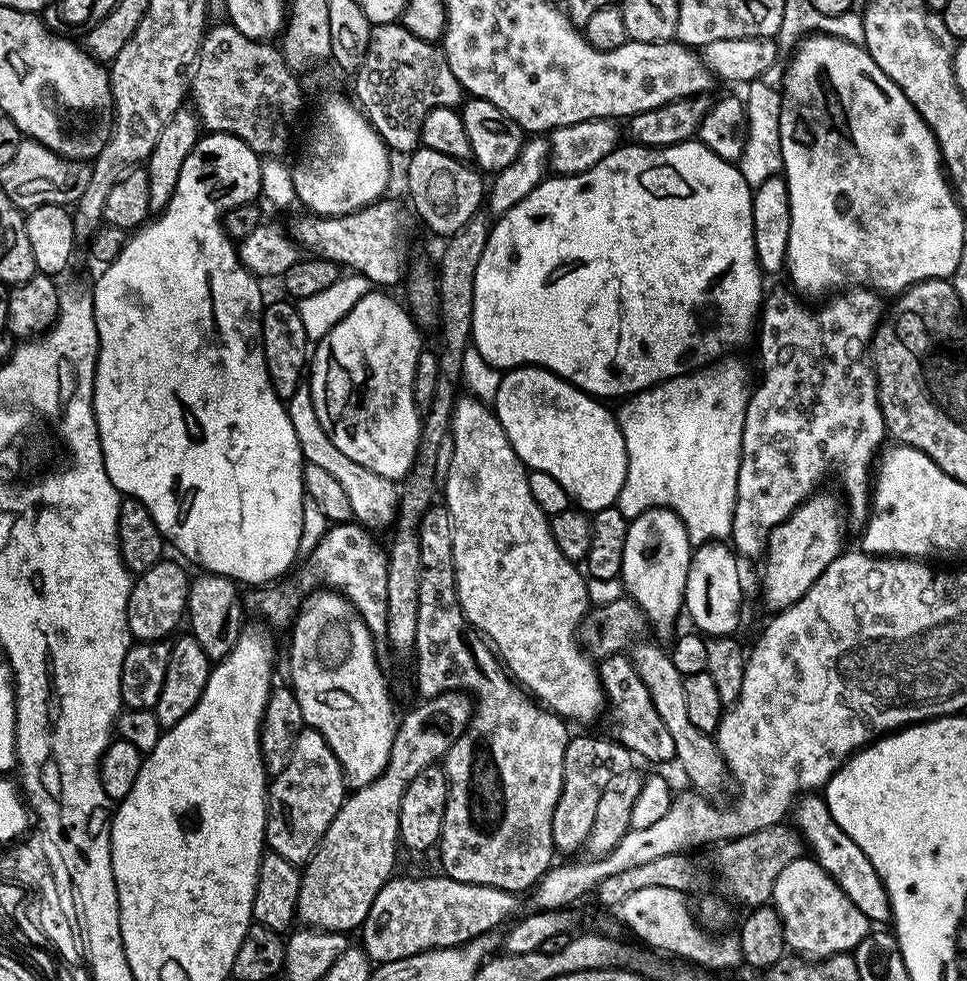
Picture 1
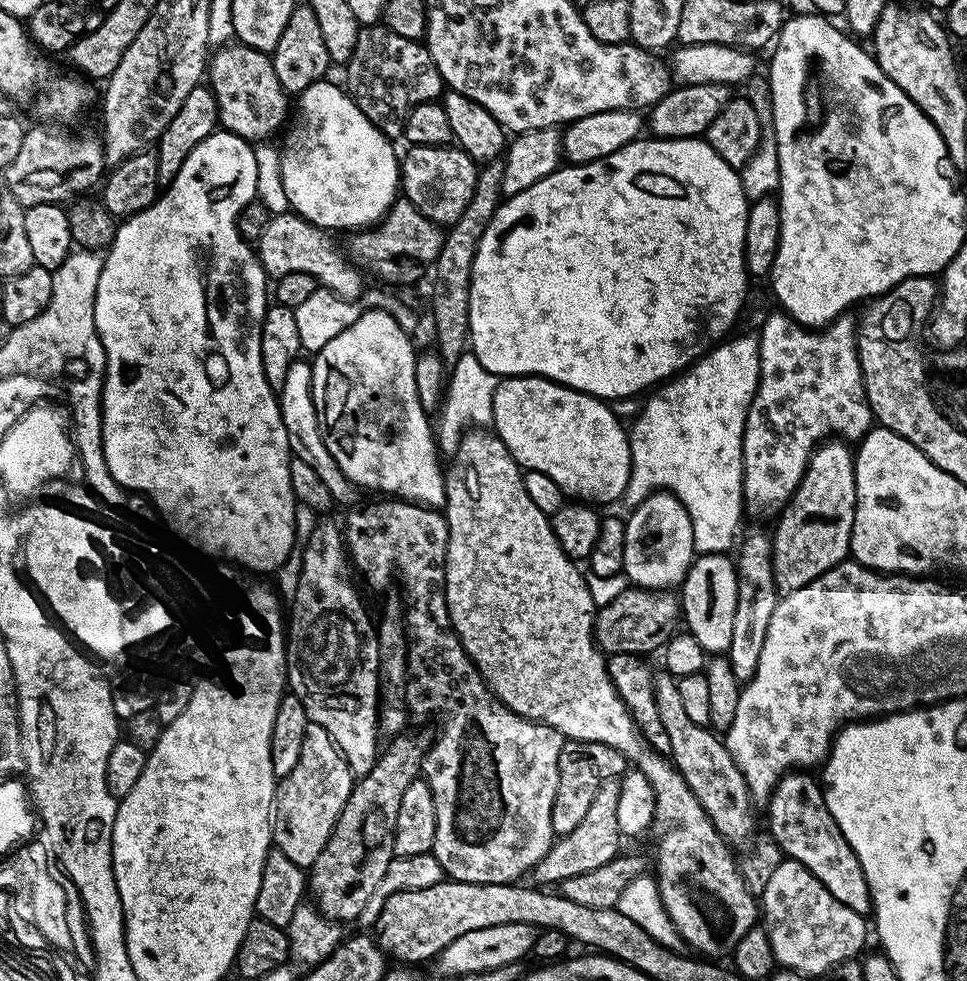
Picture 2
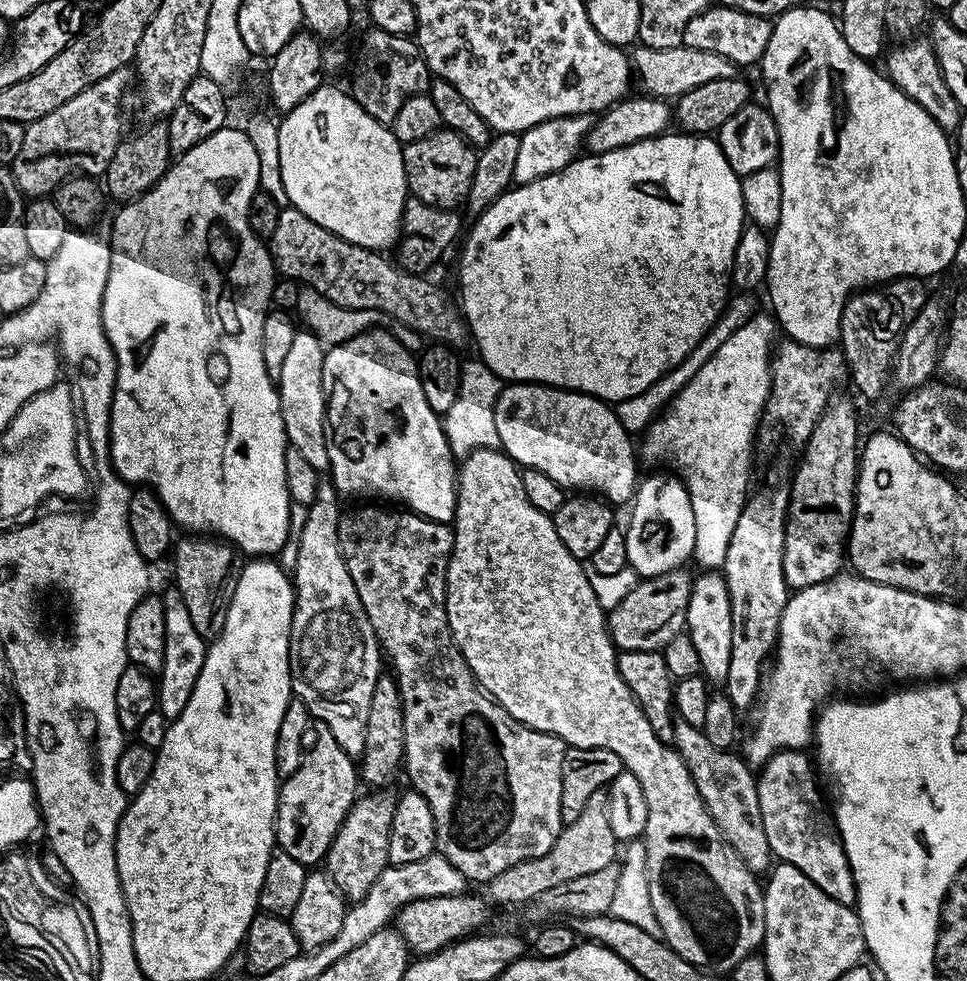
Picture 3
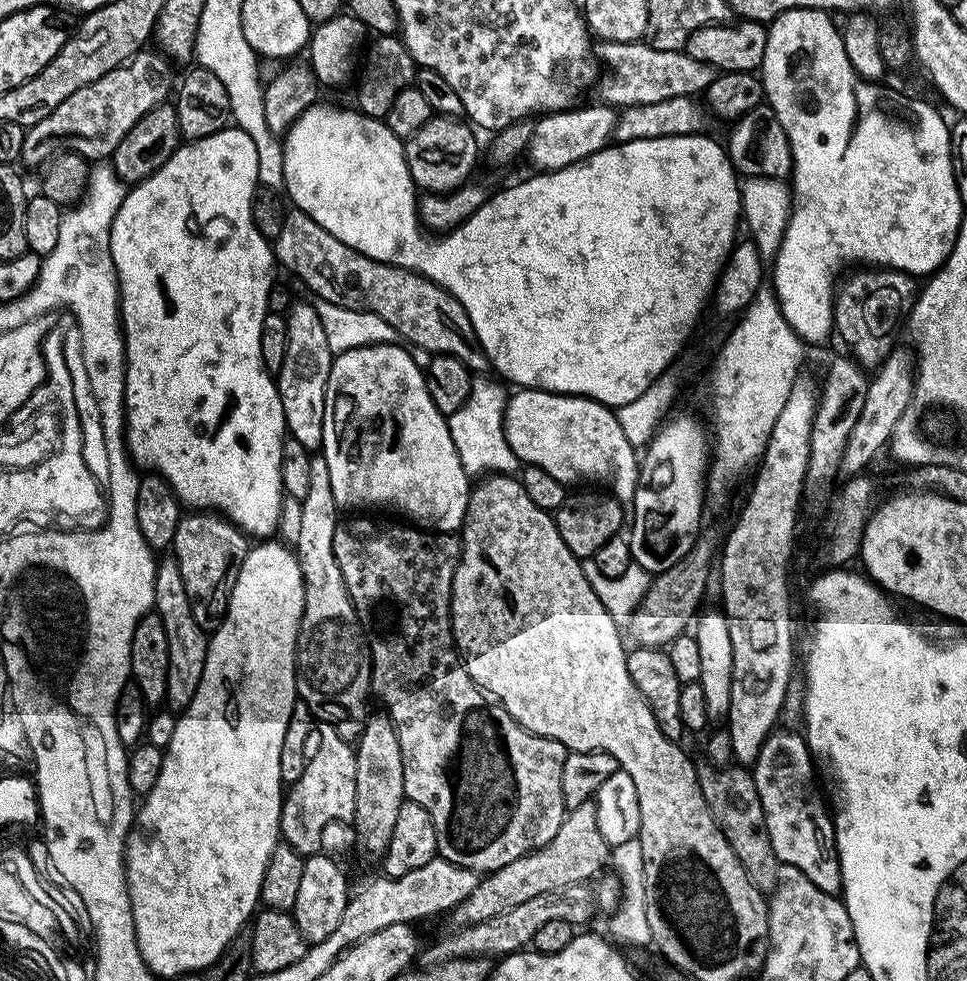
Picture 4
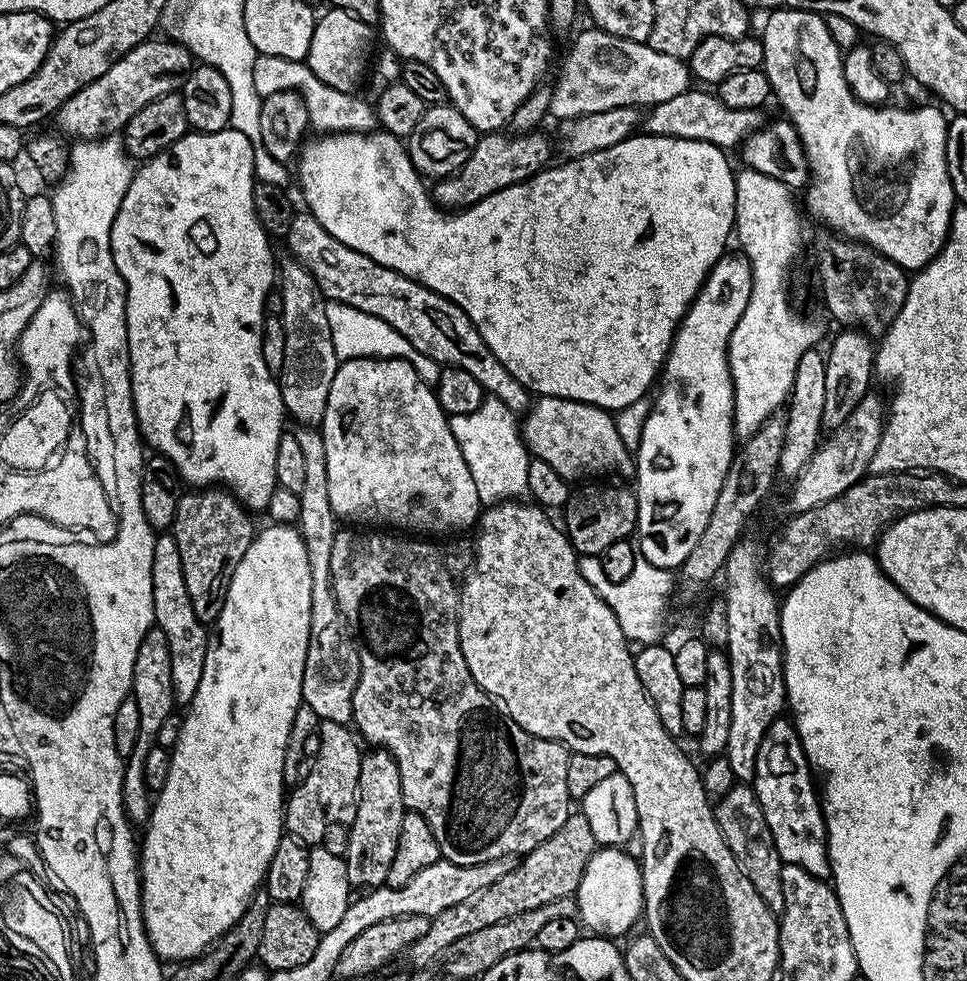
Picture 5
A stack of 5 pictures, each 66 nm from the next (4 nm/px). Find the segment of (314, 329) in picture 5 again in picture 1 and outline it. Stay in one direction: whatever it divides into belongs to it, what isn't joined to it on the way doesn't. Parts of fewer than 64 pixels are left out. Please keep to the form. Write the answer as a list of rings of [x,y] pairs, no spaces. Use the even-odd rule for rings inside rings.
[[[301,386],[296,389],[296,393],[286,401],[290,426],[294,426],[294,434],[298,434],[298,446],[302,450],[305,461],[314,466],[322,466],[326,474],[338,478],[342,485],[342,490],[346,490],[346,498],[350,498],[350,510],[353,517],[363,527],[369,530],[384,528],[393,523],[396,519],[398,505],[400,502],[400,492],[393,481],[382,478],[382,474],[374,474],[374,470],[366,470],[358,466],[358,462],[350,462],[334,442],[322,430],[318,422],[318,414],[314,410],[312,401],[312,389],[308,386]]]

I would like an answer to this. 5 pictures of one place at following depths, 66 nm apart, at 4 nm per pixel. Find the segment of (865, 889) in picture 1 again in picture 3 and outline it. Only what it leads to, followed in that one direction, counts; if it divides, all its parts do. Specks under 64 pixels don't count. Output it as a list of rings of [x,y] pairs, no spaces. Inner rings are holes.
[[[781,750],[759,769],[756,782],[758,806],[762,806],[766,842],[770,842],[770,850],[777,861],[802,870],[802,874],[806,874],[818,890],[830,894],[834,902],[852,906],[856,902],[854,874],[844,853],[840,833],[836,831],[833,813],[824,809],[813,761],[808,761],[804,755],[800,750]]]

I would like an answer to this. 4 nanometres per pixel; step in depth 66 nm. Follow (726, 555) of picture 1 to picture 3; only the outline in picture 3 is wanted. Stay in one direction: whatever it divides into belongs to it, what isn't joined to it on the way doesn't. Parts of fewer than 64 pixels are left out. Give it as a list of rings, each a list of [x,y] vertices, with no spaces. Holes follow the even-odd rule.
[[[704,570],[692,582],[686,631],[698,649],[700,670],[709,685],[720,686],[730,674],[730,646],[732,645],[732,615],[730,594],[723,575],[716,570]]]

